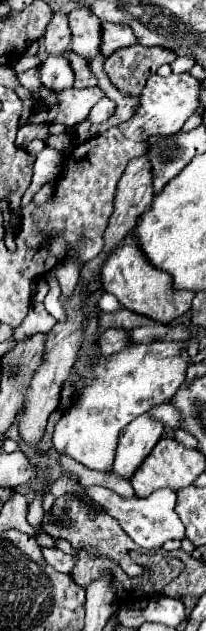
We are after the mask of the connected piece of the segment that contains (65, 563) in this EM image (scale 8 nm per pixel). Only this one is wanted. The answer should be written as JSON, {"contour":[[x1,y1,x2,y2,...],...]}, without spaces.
{"contour":[[41,547,41,549,43,549,45,561,47,561,53,569,57,569,57,571,61,571,61,573,71,573,71,569,73,569,73,565,75,565,75,561,73,561,71,555,63,553,63,551,57,549,57,547]]}

